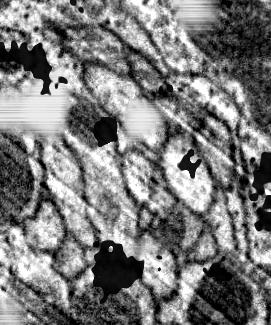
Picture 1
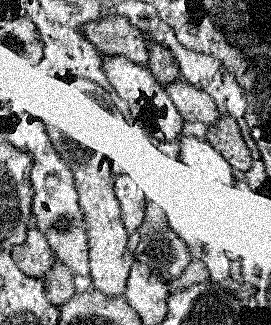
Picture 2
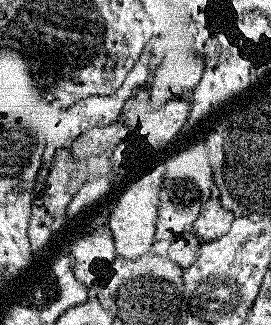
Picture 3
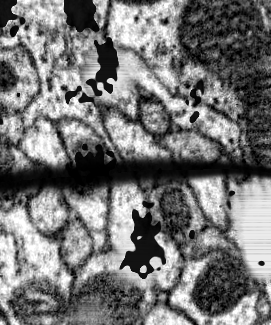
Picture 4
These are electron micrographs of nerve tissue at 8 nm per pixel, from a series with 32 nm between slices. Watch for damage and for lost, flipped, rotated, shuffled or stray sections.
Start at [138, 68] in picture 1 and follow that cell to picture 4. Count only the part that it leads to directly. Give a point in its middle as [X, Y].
[153, 116]

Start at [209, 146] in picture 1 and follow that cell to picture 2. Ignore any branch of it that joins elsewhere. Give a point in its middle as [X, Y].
[226, 137]

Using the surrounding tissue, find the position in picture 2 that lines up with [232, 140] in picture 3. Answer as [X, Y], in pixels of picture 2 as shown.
[7, 185]

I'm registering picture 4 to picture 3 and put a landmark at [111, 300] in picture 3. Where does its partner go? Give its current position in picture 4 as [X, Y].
[143, 302]

